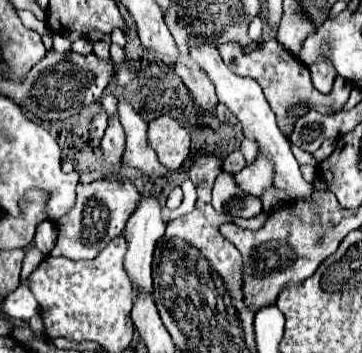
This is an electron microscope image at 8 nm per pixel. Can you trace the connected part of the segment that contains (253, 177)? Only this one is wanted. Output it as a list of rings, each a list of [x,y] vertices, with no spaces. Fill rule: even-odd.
[[[257,155],[255,163],[253,165],[247,165],[243,171],[239,171],[235,175],[235,181],[237,181],[237,187],[245,193],[245,195],[251,195],[251,197],[261,197],[263,191],[271,185],[271,163],[269,161],[263,161],[263,157]]]

